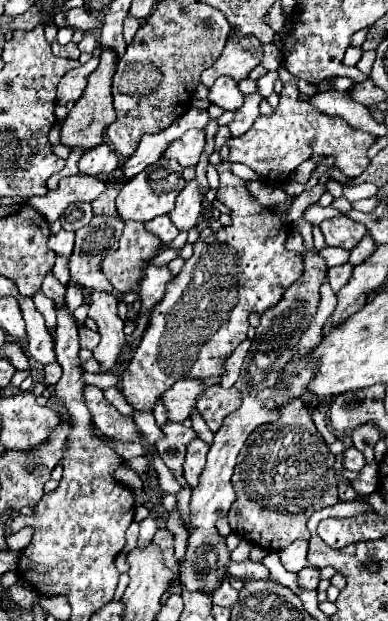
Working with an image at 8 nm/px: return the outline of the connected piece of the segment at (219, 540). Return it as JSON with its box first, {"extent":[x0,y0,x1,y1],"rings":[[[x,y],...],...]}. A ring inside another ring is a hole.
{"extent":[180,387,280,593],"rings":[[[266,387],[264,391],[260,391],[258,395],[246,395],[240,409],[230,413],[222,427],[218,429],[218,433],[214,435],[214,443],[208,451],[208,461],[206,467],[202,471],[200,483],[198,487],[192,489],[192,499],[190,499],[190,515],[188,515],[188,523],[192,525],[188,529],[188,547],[186,547],[186,557],[180,563],[180,585],[182,589],[188,591],[204,591],[204,593],[214,593],[222,581],[226,579],[226,565],[230,563],[230,549],[226,545],[226,537],[218,533],[216,529],[216,521],[220,517],[224,517],[230,511],[230,505],[234,503],[234,487],[232,487],[232,473],[234,473],[234,465],[236,465],[236,455],[242,449],[244,441],[248,439],[248,435],[264,425],[264,423],[272,423],[274,419],[280,419],[280,407],[276,405],[274,409],[266,409],[266,401],[270,397],[276,397],[278,387]]]}

